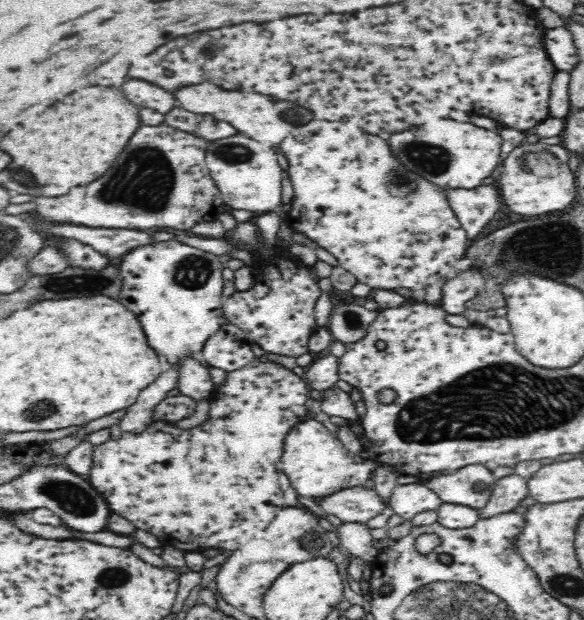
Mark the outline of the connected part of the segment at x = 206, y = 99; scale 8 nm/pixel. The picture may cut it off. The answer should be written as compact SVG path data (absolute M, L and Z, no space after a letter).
M200 83L200 85L190 85L190 87L180 87L174 91L176 101L192 113L198 115L216 115L220 121L228 121L234 125L240 133L246 133L250 139L276 147L294 127L300 127L302 123L308 123L314 119L312 113L304 107L295 103L284 103L284 101L274 101L266 95L258 93L240 93L240 91L226 91L214 83Z

